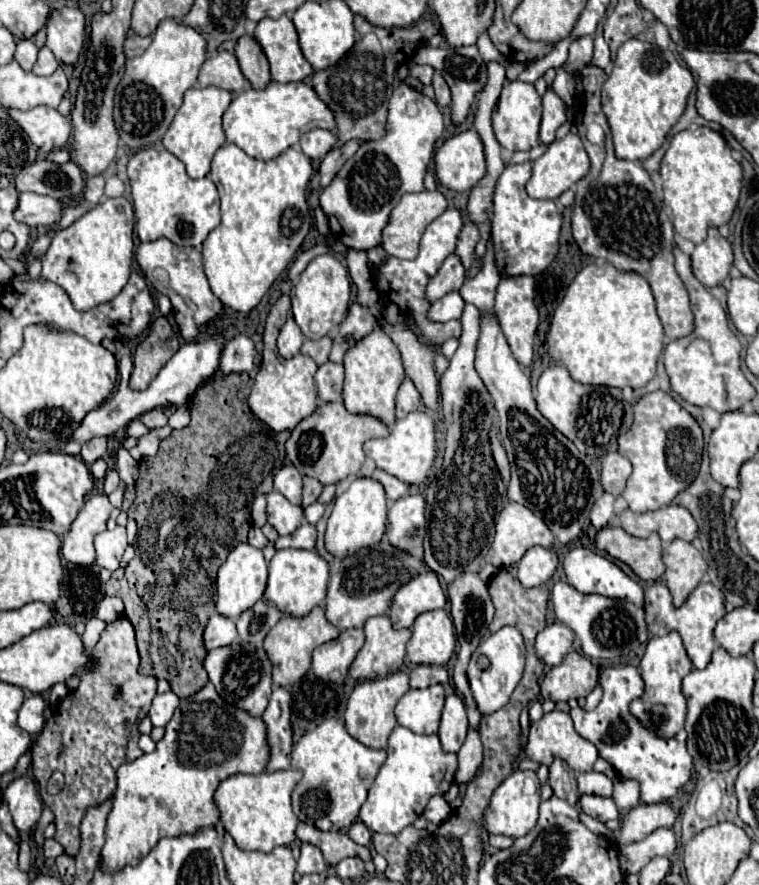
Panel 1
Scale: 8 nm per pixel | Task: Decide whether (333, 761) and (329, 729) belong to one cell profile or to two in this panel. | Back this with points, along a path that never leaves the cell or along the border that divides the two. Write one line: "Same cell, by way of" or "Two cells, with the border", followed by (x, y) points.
Same cell, by way of (328, 750), (333, 746)

